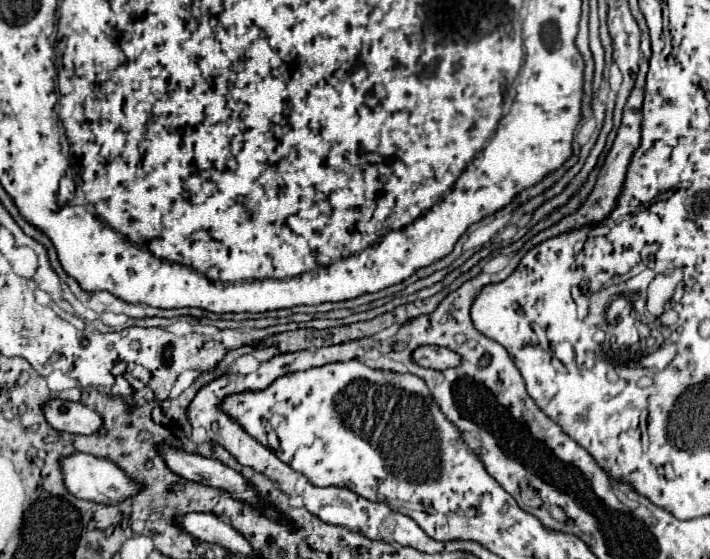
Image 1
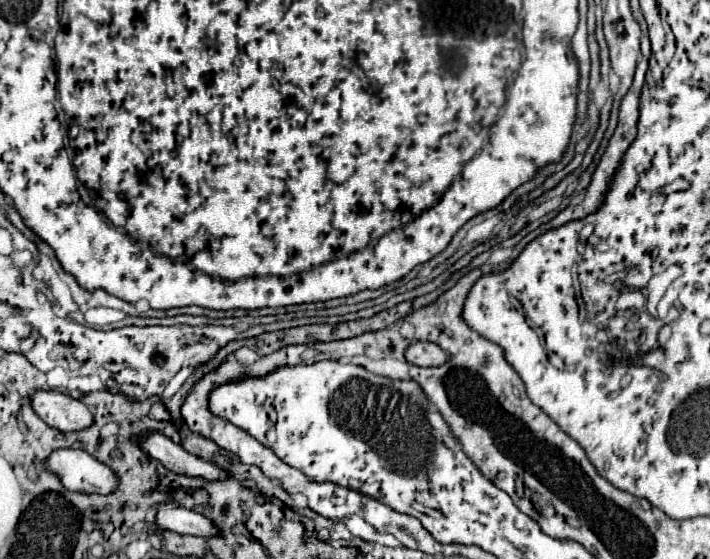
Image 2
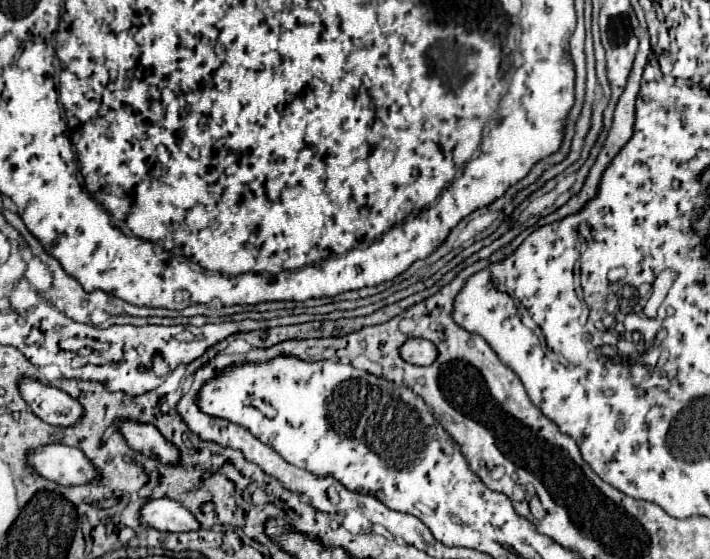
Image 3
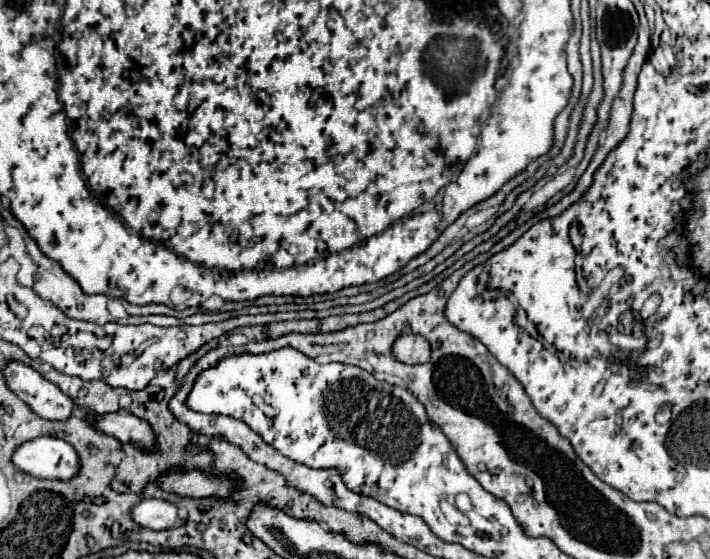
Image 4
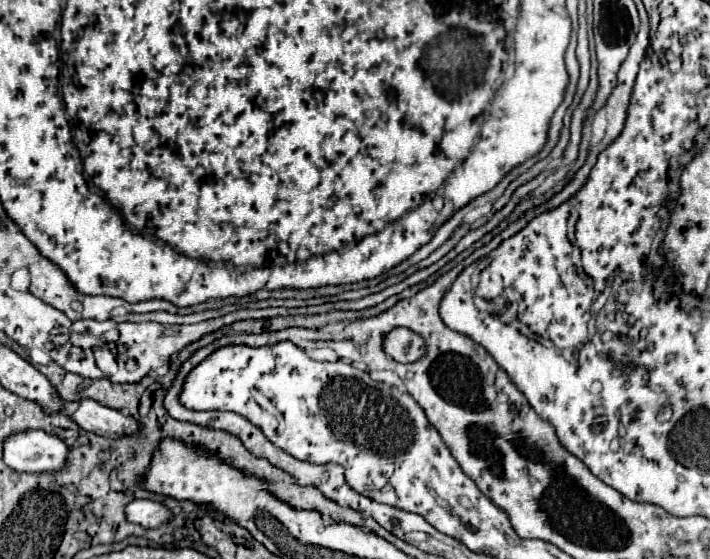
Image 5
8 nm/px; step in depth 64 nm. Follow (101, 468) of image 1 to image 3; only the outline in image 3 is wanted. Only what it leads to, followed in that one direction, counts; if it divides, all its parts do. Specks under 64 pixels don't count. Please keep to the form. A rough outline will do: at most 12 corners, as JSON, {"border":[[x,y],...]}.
{"border":[[48,444],[28,462],[62,486],[98,482],[100,470],[80,448]]}

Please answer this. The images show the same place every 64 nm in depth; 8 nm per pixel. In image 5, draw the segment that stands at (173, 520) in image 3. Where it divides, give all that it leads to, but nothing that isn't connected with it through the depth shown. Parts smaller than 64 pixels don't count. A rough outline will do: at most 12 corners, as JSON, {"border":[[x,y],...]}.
{"border":[[134,500],[126,508],[130,522],[158,528],[172,520],[162,502]]}

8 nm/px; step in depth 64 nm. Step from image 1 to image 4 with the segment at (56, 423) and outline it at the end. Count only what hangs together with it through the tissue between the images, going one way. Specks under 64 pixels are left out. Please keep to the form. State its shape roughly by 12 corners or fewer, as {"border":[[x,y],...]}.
{"border":[[12,362],[8,386],[42,418],[68,420],[72,398]]}

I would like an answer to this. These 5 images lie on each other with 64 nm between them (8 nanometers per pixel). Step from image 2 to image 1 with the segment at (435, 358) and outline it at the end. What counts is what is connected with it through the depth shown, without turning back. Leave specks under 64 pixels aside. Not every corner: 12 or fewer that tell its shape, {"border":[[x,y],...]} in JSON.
{"border":[[440,346],[414,352],[414,362],[432,370],[456,368],[460,354]]}

